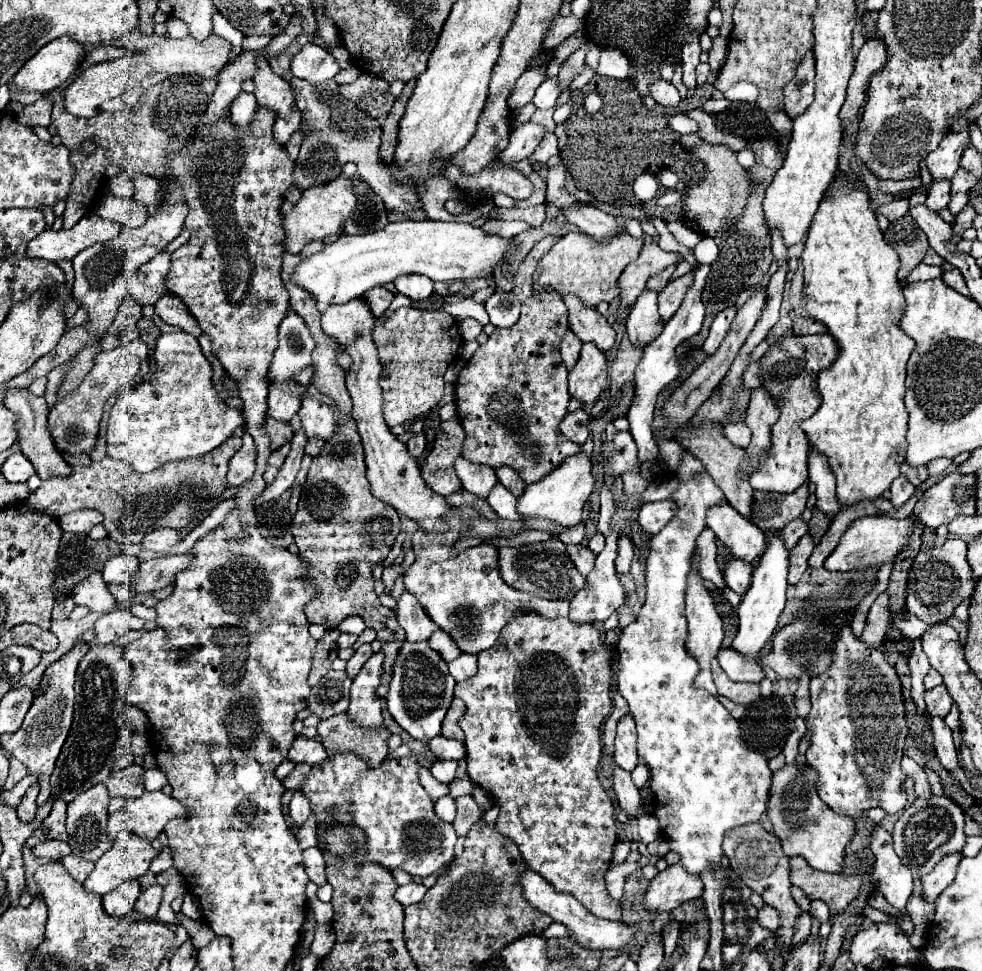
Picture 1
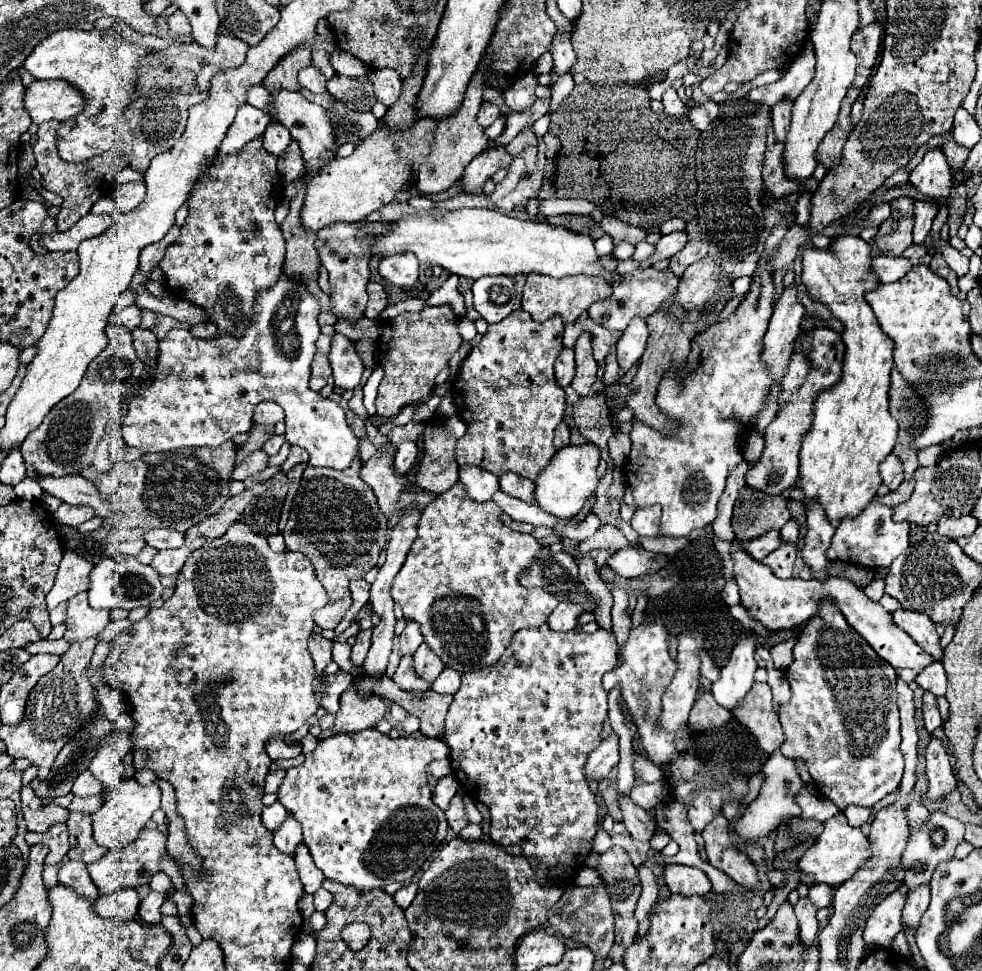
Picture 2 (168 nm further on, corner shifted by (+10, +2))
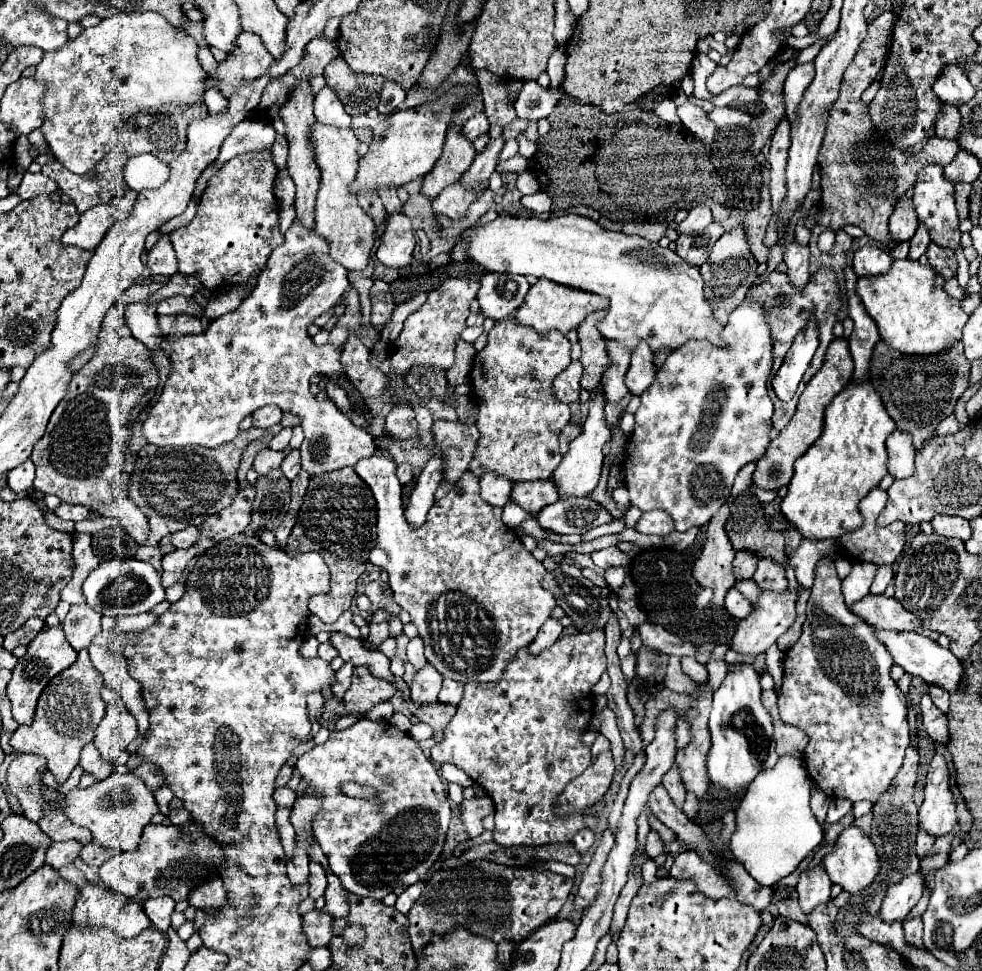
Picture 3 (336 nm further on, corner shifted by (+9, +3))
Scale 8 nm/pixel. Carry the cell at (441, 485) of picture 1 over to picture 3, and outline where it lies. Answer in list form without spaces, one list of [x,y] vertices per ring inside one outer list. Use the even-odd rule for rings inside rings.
[[[435,421],[433,435],[435,447],[445,459],[445,479],[457,483],[457,479],[469,469],[471,457],[477,449],[479,431],[475,425],[465,425],[461,421]]]

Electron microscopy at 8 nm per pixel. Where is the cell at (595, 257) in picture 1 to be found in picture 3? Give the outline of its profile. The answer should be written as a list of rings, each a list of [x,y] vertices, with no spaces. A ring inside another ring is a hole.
[[[539,279],[529,289],[523,305],[515,313],[515,323],[529,325],[537,333],[547,333],[551,329],[557,329],[559,333],[567,335],[571,329],[577,329],[589,313],[601,311],[601,309],[607,309],[607,307],[609,307],[607,297],[599,297],[599,295],[593,295],[593,293],[585,293],[585,291],[579,291],[579,289],[571,289],[571,287],[553,283],[549,279]]]

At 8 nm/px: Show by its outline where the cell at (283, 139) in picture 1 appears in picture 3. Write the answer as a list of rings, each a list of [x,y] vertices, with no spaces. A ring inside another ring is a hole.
[[[277,135],[277,141],[275,141],[271,153],[273,153],[275,165],[279,169],[285,169],[287,167],[287,139],[285,139],[285,135]]]

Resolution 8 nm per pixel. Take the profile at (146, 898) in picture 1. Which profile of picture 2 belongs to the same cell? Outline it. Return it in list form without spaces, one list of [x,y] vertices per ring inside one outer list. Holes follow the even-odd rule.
[[[150,890],[148,892],[148,896],[140,902],[140,906],[138,906],[138,914],[140,914],[140,918],[144,920],[144,922],[148,922],[148,924],[158,924],[160,922],[160,906],[162,906],[162,902],[164,902],[164,894],[160,894],[160,892],[154,892],[154,890]]]

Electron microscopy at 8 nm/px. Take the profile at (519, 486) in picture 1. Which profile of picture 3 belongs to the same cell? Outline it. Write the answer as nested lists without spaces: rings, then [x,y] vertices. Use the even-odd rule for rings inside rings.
[[[529,481],[529,483],[515,483],[511,499],[521,505],[527,513],[537,513],[545,505],[551,505],[559,499],[555,493],[555,485],[551,481]]]

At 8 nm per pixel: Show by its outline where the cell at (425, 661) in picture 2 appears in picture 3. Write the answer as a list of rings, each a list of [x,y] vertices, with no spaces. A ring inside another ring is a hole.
[[[433,665],[423,667],[415,673],[413,685],[411,685],[411,701],[415,705],[431,705],[437,703],[437,693],[441,689],[443,677],[437,673]]]

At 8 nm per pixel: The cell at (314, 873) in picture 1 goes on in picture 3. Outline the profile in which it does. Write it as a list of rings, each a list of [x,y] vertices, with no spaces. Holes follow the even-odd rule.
[[[311,861],[309,863],[309,869],[311,869],[311,875],[309,875],[309,897],[311,899],[319,899],[323,897],[325,893],[325,887],[327,887],[327,877],[325,877],[325,871],[319,863]]]

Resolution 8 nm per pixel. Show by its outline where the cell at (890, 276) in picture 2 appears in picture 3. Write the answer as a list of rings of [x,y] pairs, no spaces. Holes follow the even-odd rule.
[[[865,245],[853,255],[853,271],[857,275],[881,275],[887,273],[893,259],[887,251],[881,251],[875,245]]]

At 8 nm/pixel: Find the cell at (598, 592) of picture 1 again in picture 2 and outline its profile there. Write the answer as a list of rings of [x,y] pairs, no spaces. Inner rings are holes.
[[[588,594],[588,600],[584,604],[570,604],[570,602],[560,602],[554,608],[554,614],[548,618],[548,626],[556,632],[568,632],[578,626],[578,618],[584,612],[596,610],[596,600],[592,594]]]

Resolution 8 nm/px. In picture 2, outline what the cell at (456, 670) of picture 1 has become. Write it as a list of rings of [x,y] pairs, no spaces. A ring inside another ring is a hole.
[[[444,668],[442,674],[434,680],[434,692],[440,692],[440,694],[456,694],[456,690],[460,688],[460,676],[458,670],[450,670],[450,668]]]

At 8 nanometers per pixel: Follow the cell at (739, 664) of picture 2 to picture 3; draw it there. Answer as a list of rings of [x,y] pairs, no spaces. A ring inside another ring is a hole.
[[[743,665],[737,671],[729,673],[721,687],[713,695],[713,711],[709,719],[711,747],[707,753],[707,777],[713,785],[727,789],[729,797],[739,797],[747,791],[751,781],[763,771],[771,769],[779,755],[775,753],[773,721],[767,709],[761,703],[761,685],[759,673],[751,665]],[[739,711],[745,711],[747,723],[743,729],[731,727],[731,717]]]

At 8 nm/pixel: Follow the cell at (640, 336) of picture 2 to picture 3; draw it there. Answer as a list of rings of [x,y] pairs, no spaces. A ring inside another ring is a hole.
[[[641,343],[631,355],[631,365],[625,383],[633,395],[641,395],[645,389],[653,385],[655,375],[657,375],[657,367],[653,363],[653,351],[649,349],[647,343]]]

